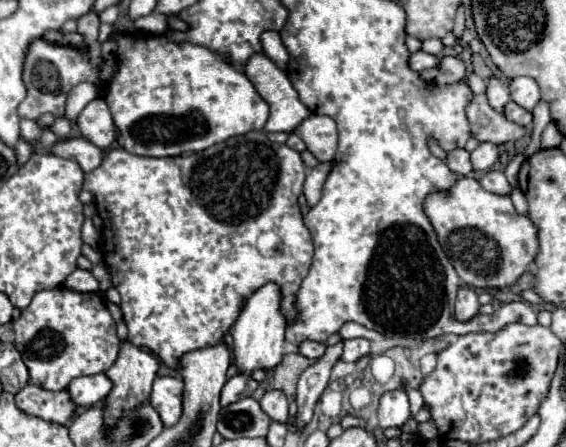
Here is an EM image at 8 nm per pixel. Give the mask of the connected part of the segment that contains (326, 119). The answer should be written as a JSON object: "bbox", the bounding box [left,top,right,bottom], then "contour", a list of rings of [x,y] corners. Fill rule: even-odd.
{"bbox":[296,114,338,162],"contour":[[[312,114],[302,126],[298,126],[296,134],[304,140],[318,162],[332,162],[338,148],[338,132],[336,122],[330,116]]]}

